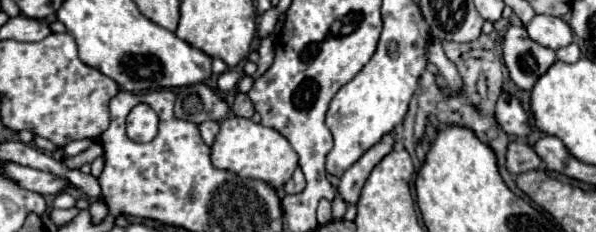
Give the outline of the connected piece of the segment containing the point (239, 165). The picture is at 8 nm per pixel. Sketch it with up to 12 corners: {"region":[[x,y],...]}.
{"region":[[231,116],[211,162],[277,190],[299,156],[277,130]]}

